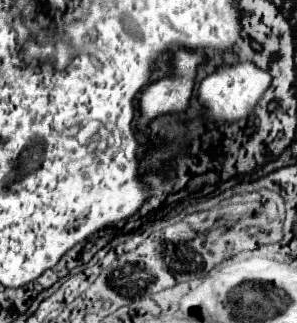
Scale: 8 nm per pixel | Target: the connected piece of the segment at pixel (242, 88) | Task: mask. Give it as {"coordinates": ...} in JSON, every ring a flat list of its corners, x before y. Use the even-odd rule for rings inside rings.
{"coordinates":[[227,64,227,68,217,70,209,78,203,80,203,86,199,88,199,100,205,106,207,114,213,120,239,120,249,116,249,112,255,108,255,104,261,100,265,90,269,88,271,76,265,70,259,70,255,64]]}

